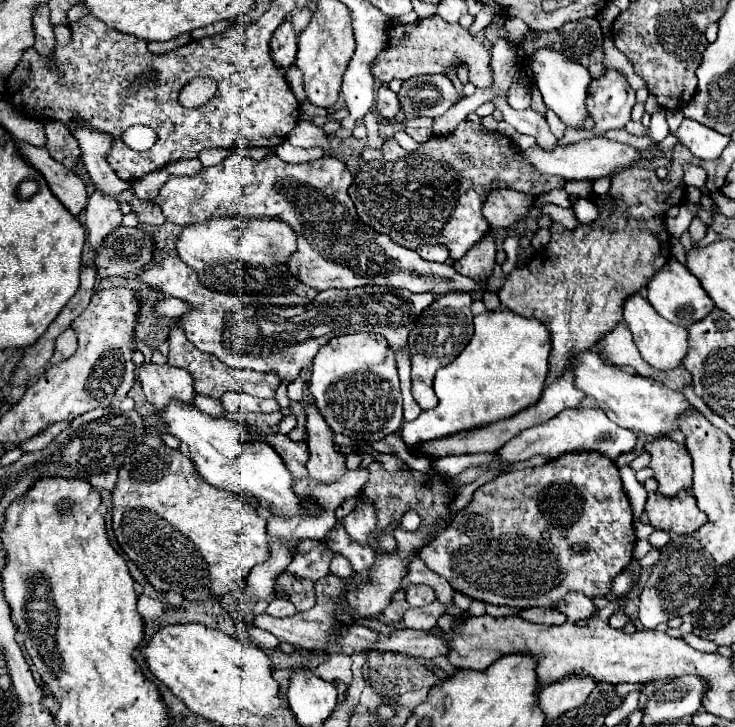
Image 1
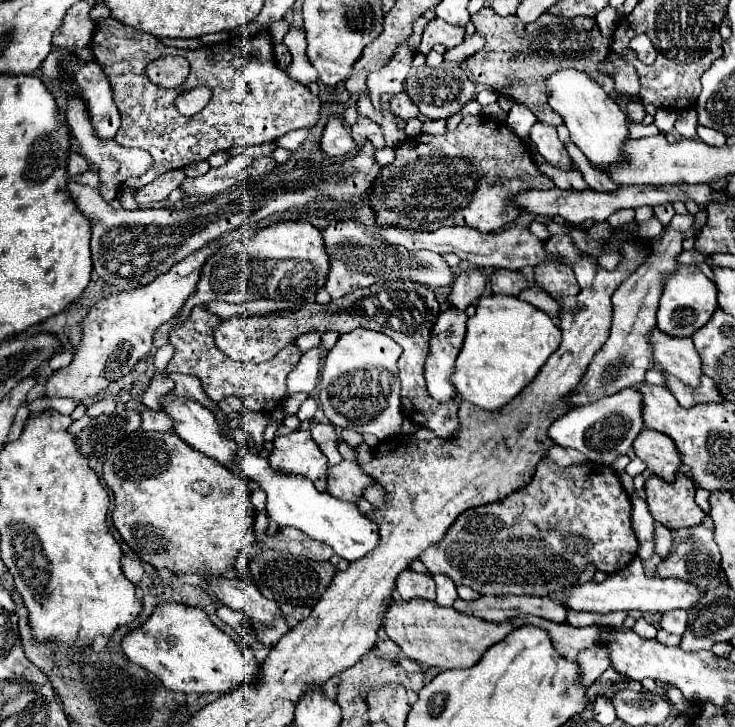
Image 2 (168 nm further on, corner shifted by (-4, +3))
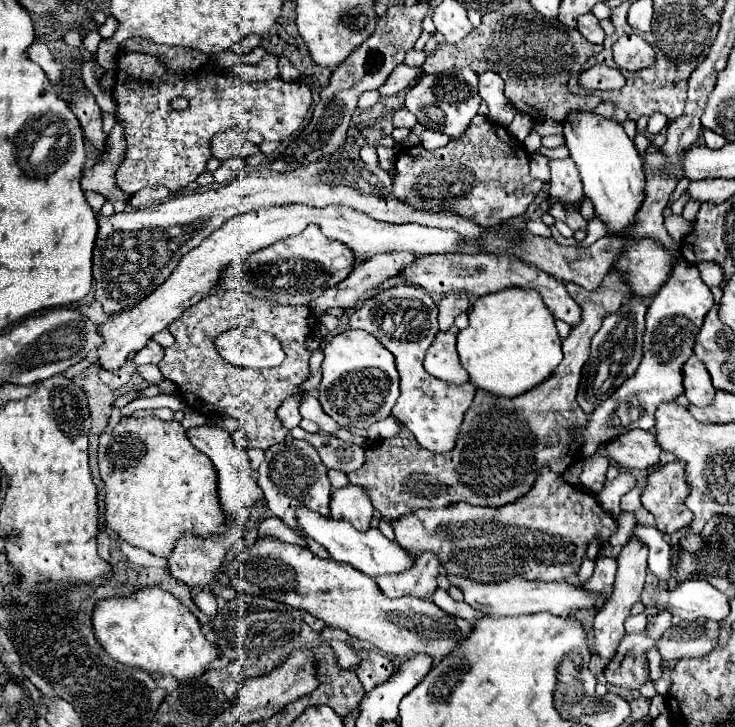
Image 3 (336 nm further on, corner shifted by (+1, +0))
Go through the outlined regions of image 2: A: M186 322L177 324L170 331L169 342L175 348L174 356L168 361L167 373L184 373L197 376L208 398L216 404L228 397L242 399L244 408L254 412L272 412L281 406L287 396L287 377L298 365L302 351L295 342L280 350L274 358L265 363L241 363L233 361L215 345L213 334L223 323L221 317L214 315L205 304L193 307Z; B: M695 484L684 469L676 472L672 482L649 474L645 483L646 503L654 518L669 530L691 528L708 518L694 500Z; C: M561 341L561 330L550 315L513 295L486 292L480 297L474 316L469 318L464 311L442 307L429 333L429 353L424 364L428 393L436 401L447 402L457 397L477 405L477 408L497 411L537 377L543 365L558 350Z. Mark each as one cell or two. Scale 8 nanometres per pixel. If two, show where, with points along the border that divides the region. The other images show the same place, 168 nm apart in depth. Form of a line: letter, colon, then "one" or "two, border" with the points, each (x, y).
A: one
B: one
C: two, border (468, 318), (461, 349), (449, 377), (456, 396)

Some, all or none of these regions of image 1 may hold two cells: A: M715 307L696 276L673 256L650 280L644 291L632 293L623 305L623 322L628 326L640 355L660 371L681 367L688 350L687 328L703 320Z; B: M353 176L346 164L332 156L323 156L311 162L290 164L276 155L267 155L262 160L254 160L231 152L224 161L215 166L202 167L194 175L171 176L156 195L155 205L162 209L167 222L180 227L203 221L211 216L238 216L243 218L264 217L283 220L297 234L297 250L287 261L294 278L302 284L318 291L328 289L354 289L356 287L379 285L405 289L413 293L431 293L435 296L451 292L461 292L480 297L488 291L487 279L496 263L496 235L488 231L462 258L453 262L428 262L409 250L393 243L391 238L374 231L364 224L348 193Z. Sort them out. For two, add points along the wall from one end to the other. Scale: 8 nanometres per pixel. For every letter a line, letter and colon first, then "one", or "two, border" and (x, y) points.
A: two, border (645, 291), (644, 297), (656, 311), (666, 319), (686, 328)
B: two, border (451, 262), (450, 264), (461, 274), (475, 278), (478, 281), (486, 281)

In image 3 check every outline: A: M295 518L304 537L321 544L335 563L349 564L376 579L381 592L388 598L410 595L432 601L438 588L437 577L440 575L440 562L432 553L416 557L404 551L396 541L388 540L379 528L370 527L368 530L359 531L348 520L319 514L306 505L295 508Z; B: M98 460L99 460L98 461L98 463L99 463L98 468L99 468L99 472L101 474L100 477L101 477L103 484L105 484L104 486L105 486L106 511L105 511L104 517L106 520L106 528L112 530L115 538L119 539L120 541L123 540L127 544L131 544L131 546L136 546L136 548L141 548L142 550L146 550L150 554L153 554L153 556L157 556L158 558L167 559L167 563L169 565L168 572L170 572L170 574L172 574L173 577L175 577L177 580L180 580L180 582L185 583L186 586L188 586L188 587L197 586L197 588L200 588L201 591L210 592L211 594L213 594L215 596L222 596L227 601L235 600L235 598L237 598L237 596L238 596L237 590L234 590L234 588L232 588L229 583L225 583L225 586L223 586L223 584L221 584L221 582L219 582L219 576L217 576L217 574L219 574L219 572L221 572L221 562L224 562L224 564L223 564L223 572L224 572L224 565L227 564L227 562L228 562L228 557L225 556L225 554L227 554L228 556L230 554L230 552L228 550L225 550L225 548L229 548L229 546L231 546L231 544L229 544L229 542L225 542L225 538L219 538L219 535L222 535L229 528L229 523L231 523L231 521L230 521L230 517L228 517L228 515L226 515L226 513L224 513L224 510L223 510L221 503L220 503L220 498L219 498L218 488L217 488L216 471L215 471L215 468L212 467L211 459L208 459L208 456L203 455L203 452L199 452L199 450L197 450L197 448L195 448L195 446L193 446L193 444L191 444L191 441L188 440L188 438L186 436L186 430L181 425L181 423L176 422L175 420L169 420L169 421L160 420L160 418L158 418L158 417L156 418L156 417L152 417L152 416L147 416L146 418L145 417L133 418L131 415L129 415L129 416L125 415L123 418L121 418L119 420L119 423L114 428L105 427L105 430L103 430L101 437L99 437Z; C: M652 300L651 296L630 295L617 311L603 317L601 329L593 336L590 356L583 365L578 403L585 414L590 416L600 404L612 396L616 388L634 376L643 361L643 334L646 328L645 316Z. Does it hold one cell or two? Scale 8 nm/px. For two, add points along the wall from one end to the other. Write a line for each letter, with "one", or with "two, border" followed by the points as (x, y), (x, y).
A: two, border (416, 557), (409, 568), (403, 568), (394, 573), (384, 573), (376, 579)
B: two, border (218, 535), (200, 537), (185, 534), (175, 544), (167, 559)
C: one

